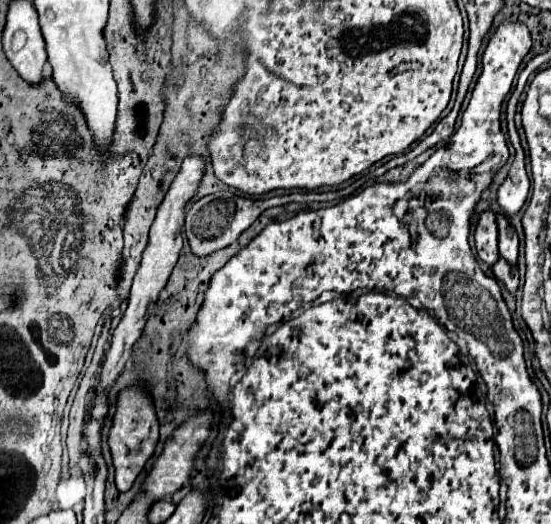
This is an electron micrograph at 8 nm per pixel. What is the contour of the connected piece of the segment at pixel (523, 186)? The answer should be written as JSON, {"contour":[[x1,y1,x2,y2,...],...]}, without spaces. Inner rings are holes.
{"contour":[[514,92,512,98,508,100,508,106,506,106,506,120,508,120,508,136,510,136,514,150,516,150,516,156,514,156,514,162,510,166,506,180,498,188,498,204,502,206,504,214,508,214,508,216,514,216,524,206,528,190,530,190,530,180,528,180,526,170,524,170,524,152,520,146,518,132,514,128,516,104,518,104,518,94]]}

